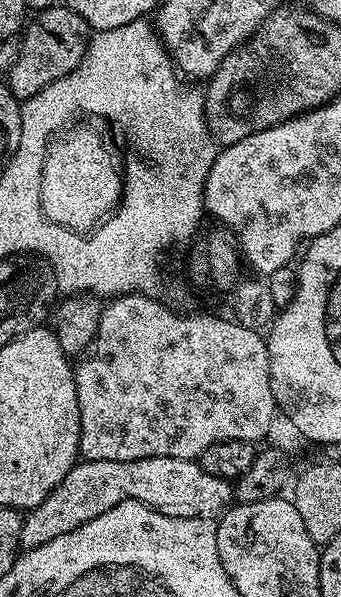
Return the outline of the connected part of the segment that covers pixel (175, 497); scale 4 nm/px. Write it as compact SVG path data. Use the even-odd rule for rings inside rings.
M153 456L152 458L108 462L80 460L64 476L40 506L31 509L22 521L19 545L26 550L38 548L60 534L82 526L92 518L126 500L139 501L165 516L214 520L221 517L235 499L231 481L208 474L198 460Z

